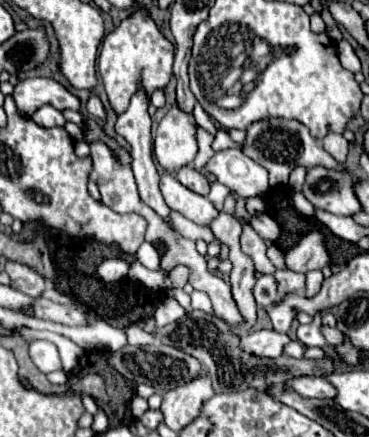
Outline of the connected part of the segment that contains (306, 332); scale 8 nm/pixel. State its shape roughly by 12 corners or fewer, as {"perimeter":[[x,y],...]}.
{"perimeter":[[320,316],[298,328],[298,340],[304,346],[326,346],[320,334]]}

